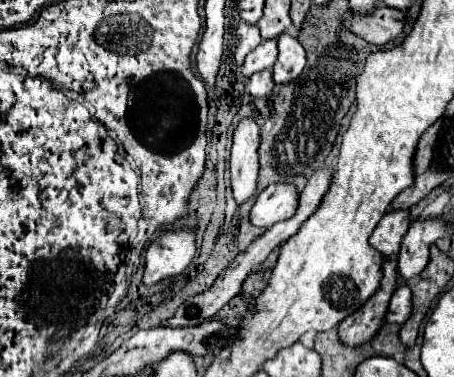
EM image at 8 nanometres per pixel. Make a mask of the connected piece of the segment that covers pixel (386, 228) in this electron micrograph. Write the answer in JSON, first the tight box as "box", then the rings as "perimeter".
{"box":[369,211,409,255],"perimeter":[[[387,211],[379,221],[375,231],[369,237],[371,247],[381,251],[381,255],[397,255],[401,247],[401,239],[409,229],[409,213],[407,211]]]}

